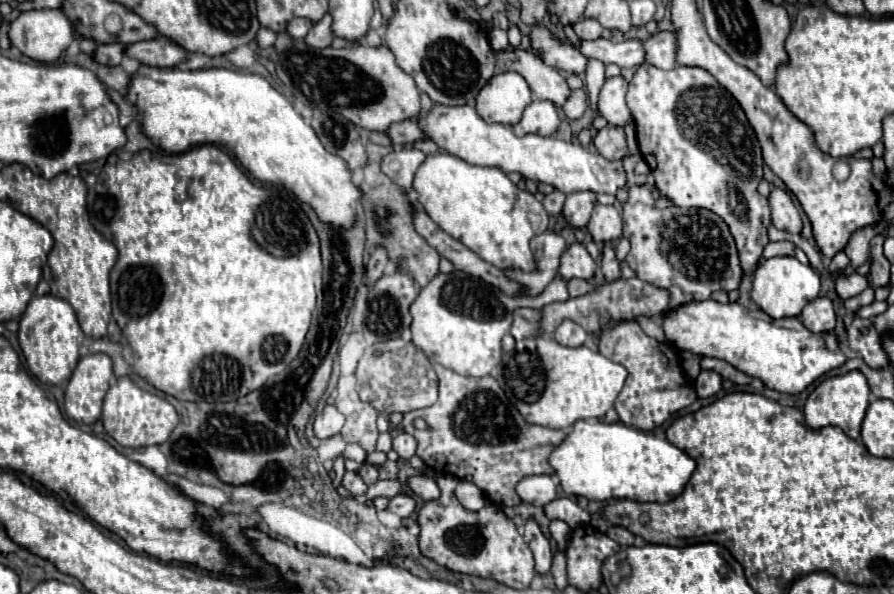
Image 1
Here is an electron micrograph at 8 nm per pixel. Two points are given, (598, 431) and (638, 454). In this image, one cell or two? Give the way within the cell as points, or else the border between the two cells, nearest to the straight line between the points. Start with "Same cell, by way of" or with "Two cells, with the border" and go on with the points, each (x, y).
Same cell, by way of (638, 452)

